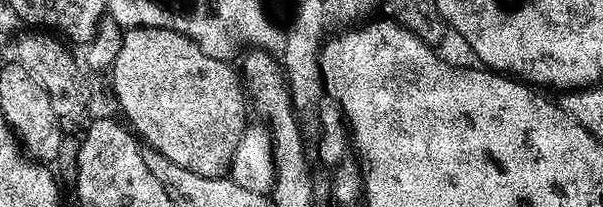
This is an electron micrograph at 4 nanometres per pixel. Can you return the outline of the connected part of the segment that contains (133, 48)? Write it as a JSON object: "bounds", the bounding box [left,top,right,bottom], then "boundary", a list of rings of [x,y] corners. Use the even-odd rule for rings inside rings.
{"bounds":[109,26,249,178],"boundary":[[[136,26],[124,29],[121,50],[109,70],[109,75],[115,85],[115,98],[123,109],[122,117],[146,145],[173,160],[173,164],[181,164],[181,168],[197,172],[197,176],[222,178],[230,171],[237,144],[243,131],[249,126],[249,102],[234,65],[223,62],[212,54],[201,52],[198,44],[180,30]]]}

